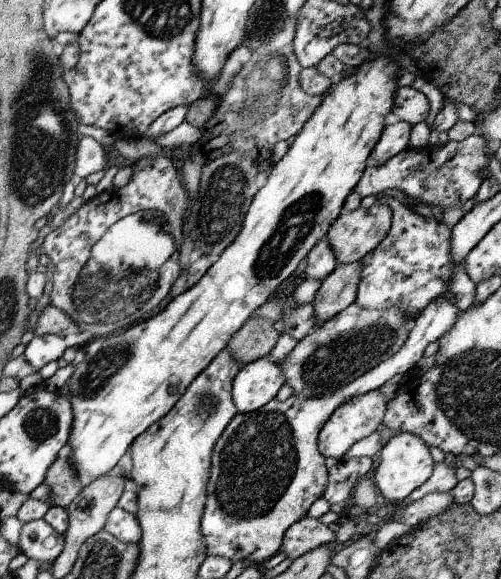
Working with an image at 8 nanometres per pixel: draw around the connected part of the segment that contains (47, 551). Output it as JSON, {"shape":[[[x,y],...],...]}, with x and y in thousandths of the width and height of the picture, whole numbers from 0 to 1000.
{"shape":[[[60,900],[44,910],[38,950],[78,972],[106,972],[126,952],[128,927],[128,922],[108,917],[108,910],[92,900]]]}

